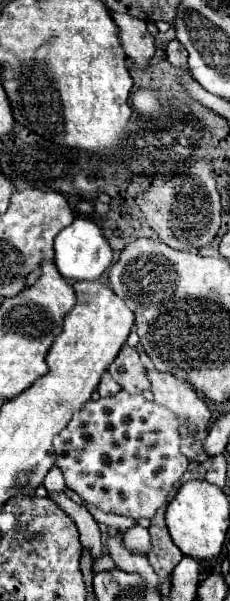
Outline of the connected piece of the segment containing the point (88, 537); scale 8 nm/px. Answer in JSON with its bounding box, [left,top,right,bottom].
[50,494,104,558]

